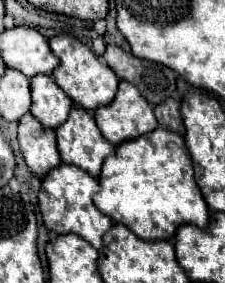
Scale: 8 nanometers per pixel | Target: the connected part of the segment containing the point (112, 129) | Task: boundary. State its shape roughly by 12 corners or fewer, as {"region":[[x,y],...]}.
{"region":[[129,81],[95,121],[113,145],[157,127],[153,107]]}

